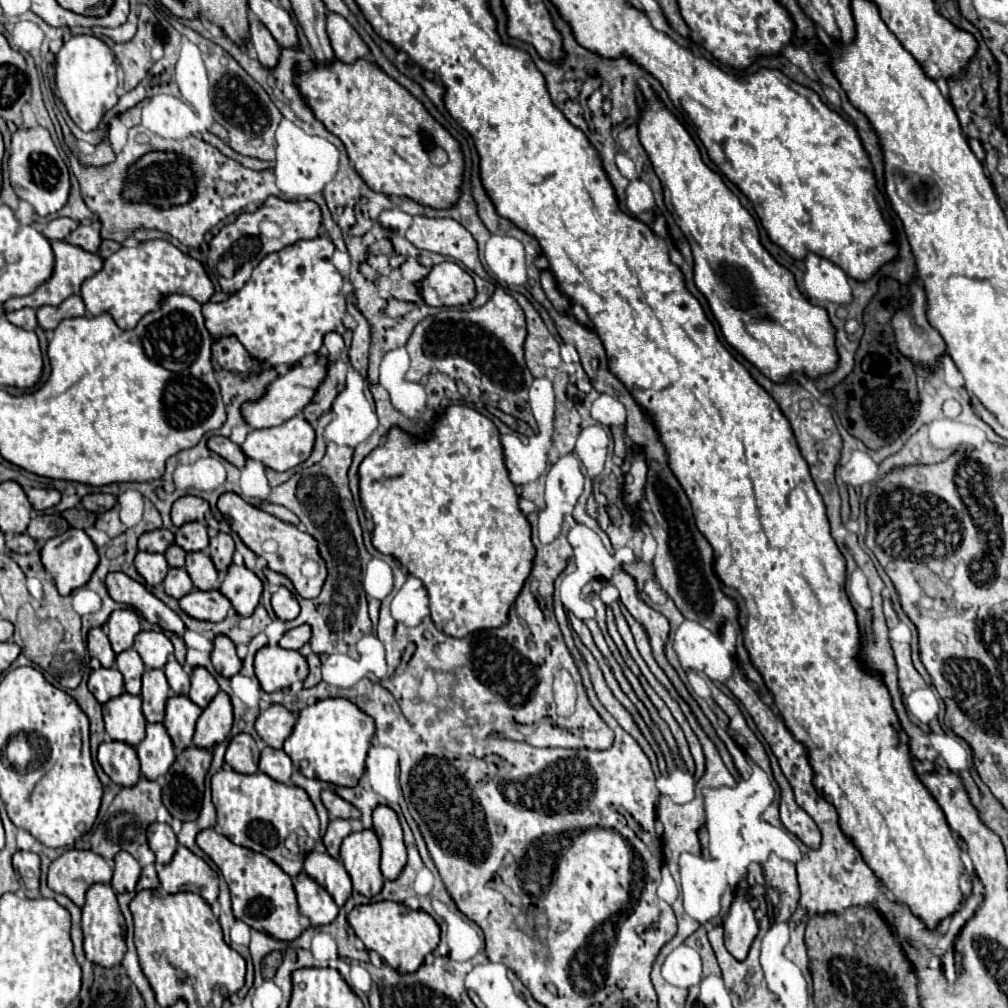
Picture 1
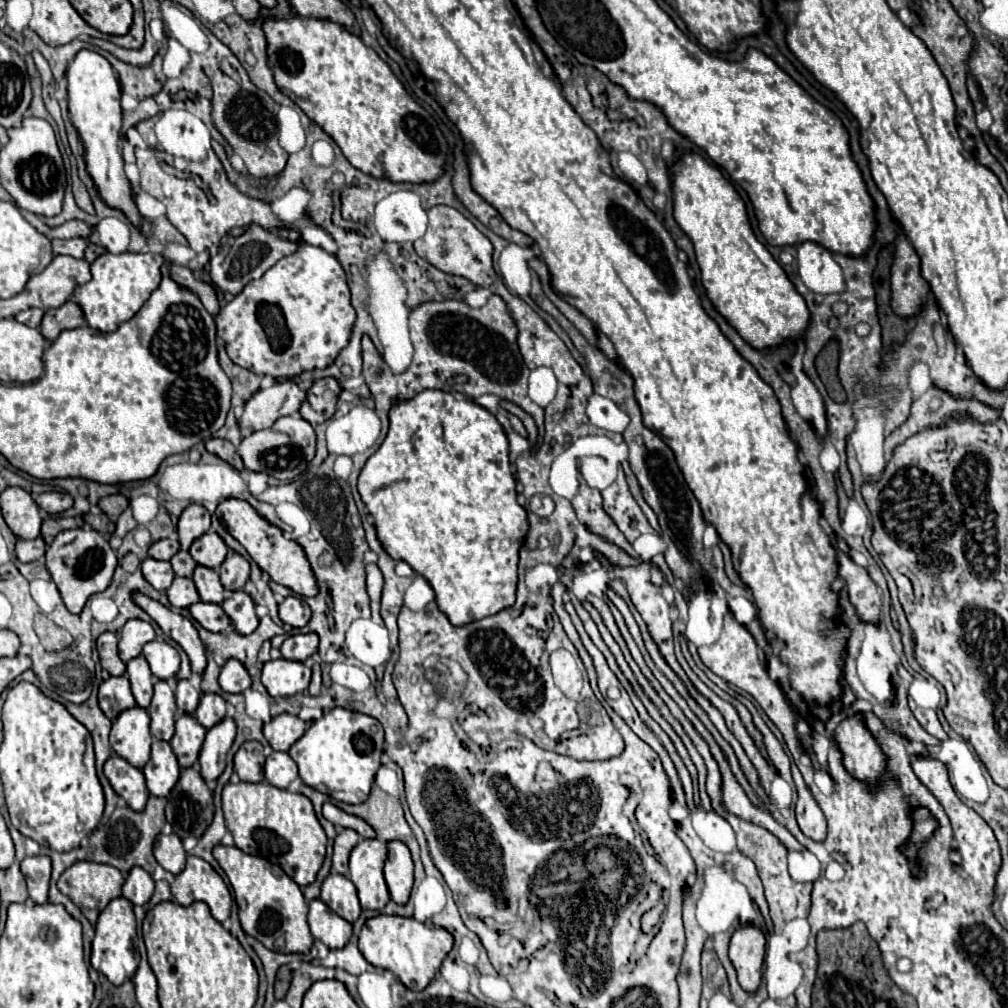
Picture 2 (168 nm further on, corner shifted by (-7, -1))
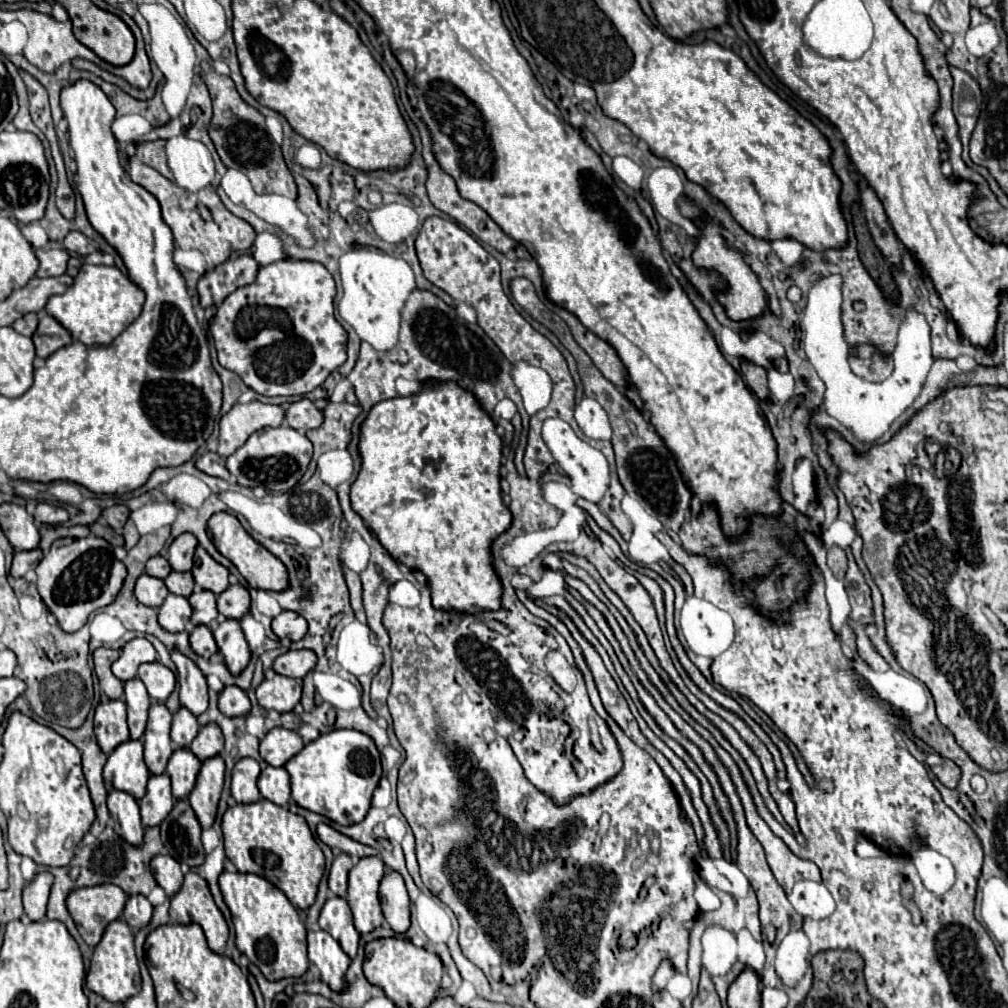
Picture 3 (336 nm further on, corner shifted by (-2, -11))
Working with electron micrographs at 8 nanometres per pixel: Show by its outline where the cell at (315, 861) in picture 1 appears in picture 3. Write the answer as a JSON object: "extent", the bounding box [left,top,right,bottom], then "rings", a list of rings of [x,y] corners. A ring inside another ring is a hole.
{"extent":[319,896,359,958],"rings":[[[333,896],[325,902],[319,916],[319,928],[329,932],[349,958],[355,958],[359,946],[359,932],[353,926],[351,908],[345,898]]]}

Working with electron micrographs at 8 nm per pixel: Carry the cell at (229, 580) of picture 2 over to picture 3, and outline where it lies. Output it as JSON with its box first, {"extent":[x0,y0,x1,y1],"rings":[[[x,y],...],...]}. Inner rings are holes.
{"extent":[217,584,249,620],"rings":[[[241,584],[229,586],[223,594],[217,596],[217,610],[225,618],[241,620],[249,612],[249,592]]]}

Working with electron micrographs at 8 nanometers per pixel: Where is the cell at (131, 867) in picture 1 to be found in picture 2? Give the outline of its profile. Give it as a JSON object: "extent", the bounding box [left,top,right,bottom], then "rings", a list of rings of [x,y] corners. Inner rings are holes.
{"extent":[122,866,154,904],"rings":[[[134,866],[128,872],[128,878],[122,886],[122,896],[128,898],[132,904],[146,904],[150,900],[152,892],[154,892],[152,876],[144,868]]]}

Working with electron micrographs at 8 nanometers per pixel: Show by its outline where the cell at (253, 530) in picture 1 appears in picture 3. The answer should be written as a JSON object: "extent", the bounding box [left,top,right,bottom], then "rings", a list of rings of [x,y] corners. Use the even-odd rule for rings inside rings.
{"extent":[209,512,287,590],"rings":[[[217,512],[209,520],[209,536],[215,542],[215,548],[231,560],[241,576],[247,580],[249,588],[261,588],[261,590],[285,590],[287,588],[287,570],[279,558],[275,558],[267,548],[263,548],[259,542],[255,542],[245,528],[239,524],[239,520],[229,512]]]}

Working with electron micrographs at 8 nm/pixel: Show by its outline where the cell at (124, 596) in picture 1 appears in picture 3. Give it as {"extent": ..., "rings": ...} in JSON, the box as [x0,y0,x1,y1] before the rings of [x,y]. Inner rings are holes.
{"extent":[171,650,207,716],"rings":[[[171,650],[171,658],[179,672],[179,702],[193,716],[201,716],[207,710],[207,682],[201,670],[181,652]]]}

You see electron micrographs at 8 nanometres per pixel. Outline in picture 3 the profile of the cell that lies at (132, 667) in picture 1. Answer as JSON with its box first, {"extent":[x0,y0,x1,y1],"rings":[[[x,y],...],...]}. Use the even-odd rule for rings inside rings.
{"extent":[125,678,151,740],"rings":[[[139,678],[125,682],[125,706],[127,706],[127,724],[129,724],[129,738],[141,740],[147,724],[147,712],[151,706],[151,698],[147,696],[147,688]]]}

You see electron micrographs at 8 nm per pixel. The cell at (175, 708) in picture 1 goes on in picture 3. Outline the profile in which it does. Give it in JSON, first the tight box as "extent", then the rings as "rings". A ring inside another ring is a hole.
{"extent":[167,750,201,800],"rings":[[[189,750],[173,752],[167,764],[167,776],[171,778],[175,800],[183,800],[191,794],[199,770],[201,770],[201,762]]]}

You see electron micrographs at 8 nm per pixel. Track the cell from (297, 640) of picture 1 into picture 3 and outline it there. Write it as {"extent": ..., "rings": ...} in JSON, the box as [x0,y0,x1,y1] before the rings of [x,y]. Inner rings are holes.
{"extent":[273,650,317,678],"rings":[[[289,650],[281,654],[273,662],[273,670],[281,676],[289,678],[303,678],[307,672],[311,672],[317,664],[317,656],[311,650]]]}

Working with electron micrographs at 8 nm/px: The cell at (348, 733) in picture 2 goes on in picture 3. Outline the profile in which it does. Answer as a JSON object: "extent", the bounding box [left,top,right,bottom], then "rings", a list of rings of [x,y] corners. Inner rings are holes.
{"extent":[285,730,381,826],"rings":[[[333,730],[321,734],[295,754],[285,770],[291,776],[291,798],[305,810],[317,812],[335,824],[351,826],[367,816],[373,790],[381,780],[381,754],[375,742],[357,730]]]}

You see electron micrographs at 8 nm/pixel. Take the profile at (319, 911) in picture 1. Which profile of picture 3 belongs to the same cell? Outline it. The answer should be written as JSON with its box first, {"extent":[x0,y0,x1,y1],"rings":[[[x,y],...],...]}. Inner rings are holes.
{"extent":[309,930,351,992],"rings":[[[323,930],[309,932],[309,960],[321,972],[321,980],[335,992],[347,988],[345,972],[351,964],[351,958],[341,950],[341,946]]]}

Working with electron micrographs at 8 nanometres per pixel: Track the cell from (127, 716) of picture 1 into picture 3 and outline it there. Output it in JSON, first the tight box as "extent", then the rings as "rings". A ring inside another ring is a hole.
{"extent":[103,740,149,800],"rings":[[[127,740],[117,746],[107,758],[103,780],[107,788],[127,792],[135,800],[141,800],[149,780],[149,770],[143,762],[143,744],[139,740]]]}

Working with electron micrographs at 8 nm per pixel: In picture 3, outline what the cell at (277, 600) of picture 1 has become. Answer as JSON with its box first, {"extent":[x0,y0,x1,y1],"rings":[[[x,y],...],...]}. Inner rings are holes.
{"extent":[271,612,307,642],"rings":[[[281,612],[279,616],[273,618],[271,630],[275,632],[277,638],[289,638],[295,642],[305,636],[307,622],[303,620],[303,616],[295,614],[295,612]]]}

